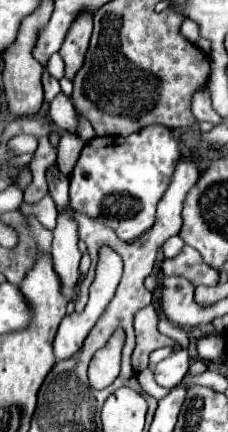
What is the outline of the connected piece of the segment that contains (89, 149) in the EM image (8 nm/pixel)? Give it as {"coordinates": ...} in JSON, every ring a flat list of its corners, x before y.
{"coordinates":[[148,125,128,137,94,137,84,145,70,175,70,205,74,211,100,219,130,243,154,225,156,205,182,157,180,137,164,125]]}

